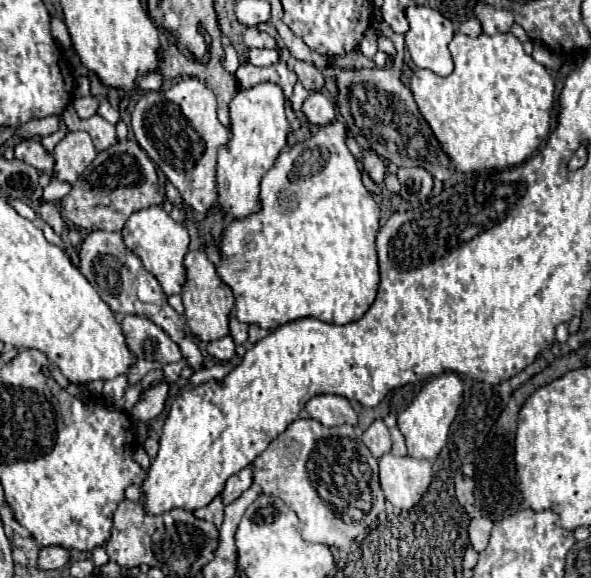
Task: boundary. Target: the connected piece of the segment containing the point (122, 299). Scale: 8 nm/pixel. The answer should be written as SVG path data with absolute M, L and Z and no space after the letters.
M92 231L86 235L82 249L80 249L80 271L86 275L86 279L92 283L92 287L102 295L102 299L108 303L108 307L114 313L122 315L142 315L152 319L158 327L162 327L170 339L174 339L182 355L188 359L190 367L200 369L202 367L202 353L196 343L186 339L184 333L184 317L180 317L170 305L168 299L156 281L152 273L148 273L142 265L142 261L124 245L124 237L120 233L108 233L108 231Z

